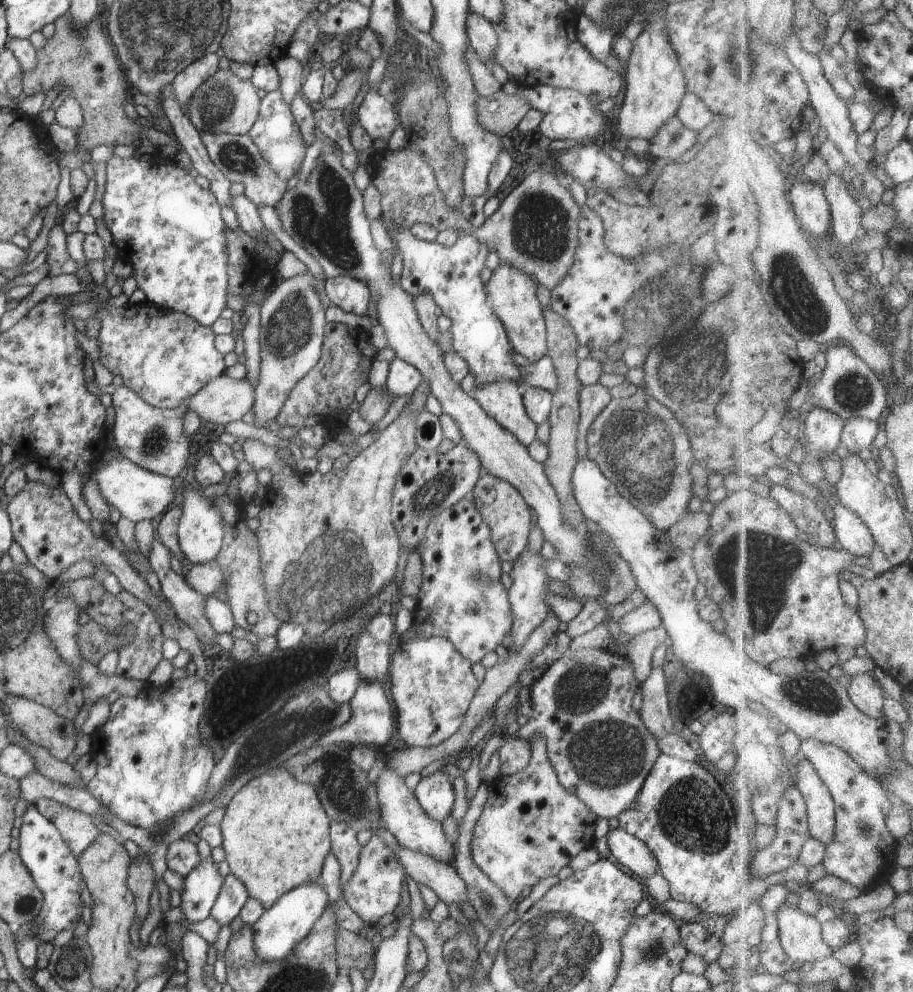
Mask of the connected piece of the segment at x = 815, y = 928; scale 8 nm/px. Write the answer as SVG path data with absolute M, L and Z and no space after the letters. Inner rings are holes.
M784 903L778 913L782 940L798 968L807 962L818 963L835 954L825 939L823 922L802 908Z

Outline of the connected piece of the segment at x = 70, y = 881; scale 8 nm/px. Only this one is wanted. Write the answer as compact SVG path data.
M35 803L28 805L22 819L24 822L20 828L20 848L17 852L34 882L44 894L42 910L36 920L40 932L36 936L41 943L50 943L62 930L73 931L82 920L85 905L80 900L82 890L80 885L84 882L84 878L80 872L78 857L74 856L74 852L68 848L58 828L46 816L42 816L42 812L38 812Z

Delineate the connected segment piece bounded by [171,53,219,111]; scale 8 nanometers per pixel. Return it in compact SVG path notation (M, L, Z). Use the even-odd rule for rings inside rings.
M211 53L202 59L196 60L176 76L171 84L172 88L174 88L174 96L176 96L182 110L186 111L186 108L188 108L186 104L190 102L196 88L218 72L218 65L219 57L216 53Z

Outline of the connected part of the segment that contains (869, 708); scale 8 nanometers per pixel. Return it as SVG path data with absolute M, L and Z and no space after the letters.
M872 672L853 677L848 690L860 710L875 719L882 719L887 716L885 704L888 695L884 686L880 684Z

